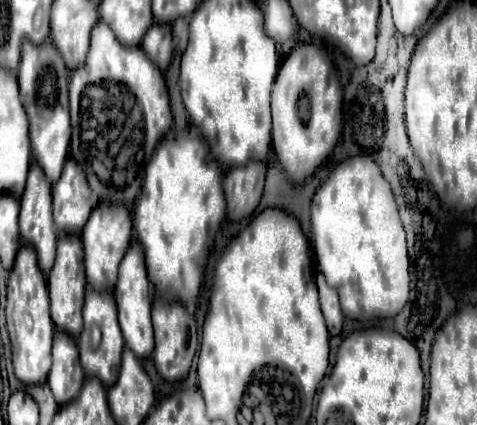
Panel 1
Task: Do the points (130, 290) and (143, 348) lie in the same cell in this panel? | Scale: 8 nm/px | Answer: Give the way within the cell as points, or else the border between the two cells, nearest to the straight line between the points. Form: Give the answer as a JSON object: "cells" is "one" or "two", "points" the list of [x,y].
{"cells":"one","points":[[140,347]]}

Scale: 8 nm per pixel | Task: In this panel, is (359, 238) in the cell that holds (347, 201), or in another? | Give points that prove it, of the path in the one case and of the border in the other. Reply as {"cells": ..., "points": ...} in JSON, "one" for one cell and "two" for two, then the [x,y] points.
{"cells":"one","points":[[344,220]]}

